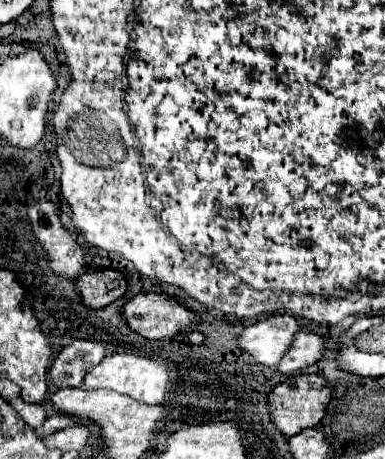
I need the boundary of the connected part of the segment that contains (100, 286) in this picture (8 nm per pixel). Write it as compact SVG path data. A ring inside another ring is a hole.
M96 270L76 278L80 298L90 308L102 308L128 292L126 274L120 270Z

